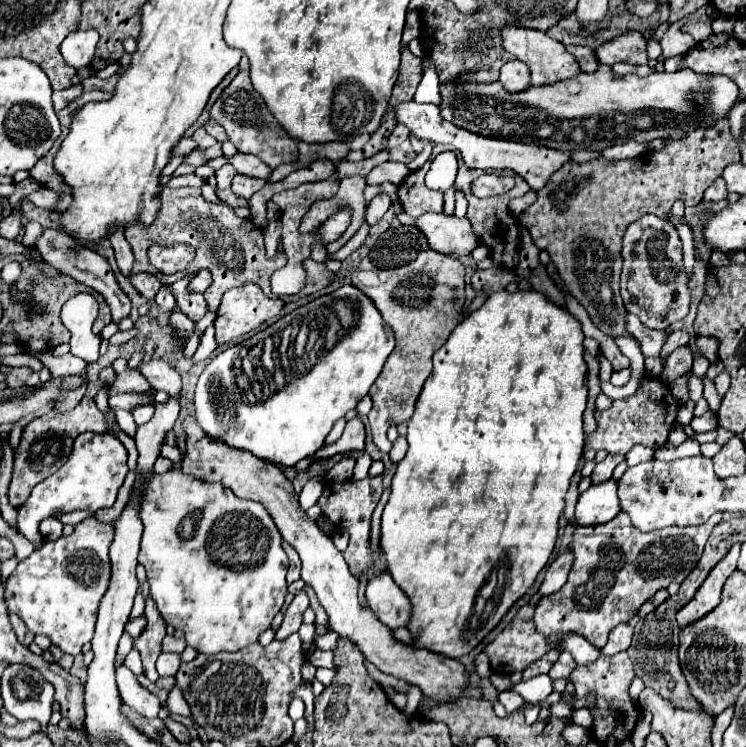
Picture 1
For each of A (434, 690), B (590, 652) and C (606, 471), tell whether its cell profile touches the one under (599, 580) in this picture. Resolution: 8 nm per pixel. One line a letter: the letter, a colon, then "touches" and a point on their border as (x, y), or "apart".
A: apart
B: touches (582, 636)
C: apart

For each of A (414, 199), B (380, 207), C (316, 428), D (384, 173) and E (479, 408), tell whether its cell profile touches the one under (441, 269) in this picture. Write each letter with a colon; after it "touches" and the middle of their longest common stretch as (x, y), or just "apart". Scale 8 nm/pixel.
A: apart
B: apart
C: touches (386, 322)
D: apart
E: touches (431, 370)

